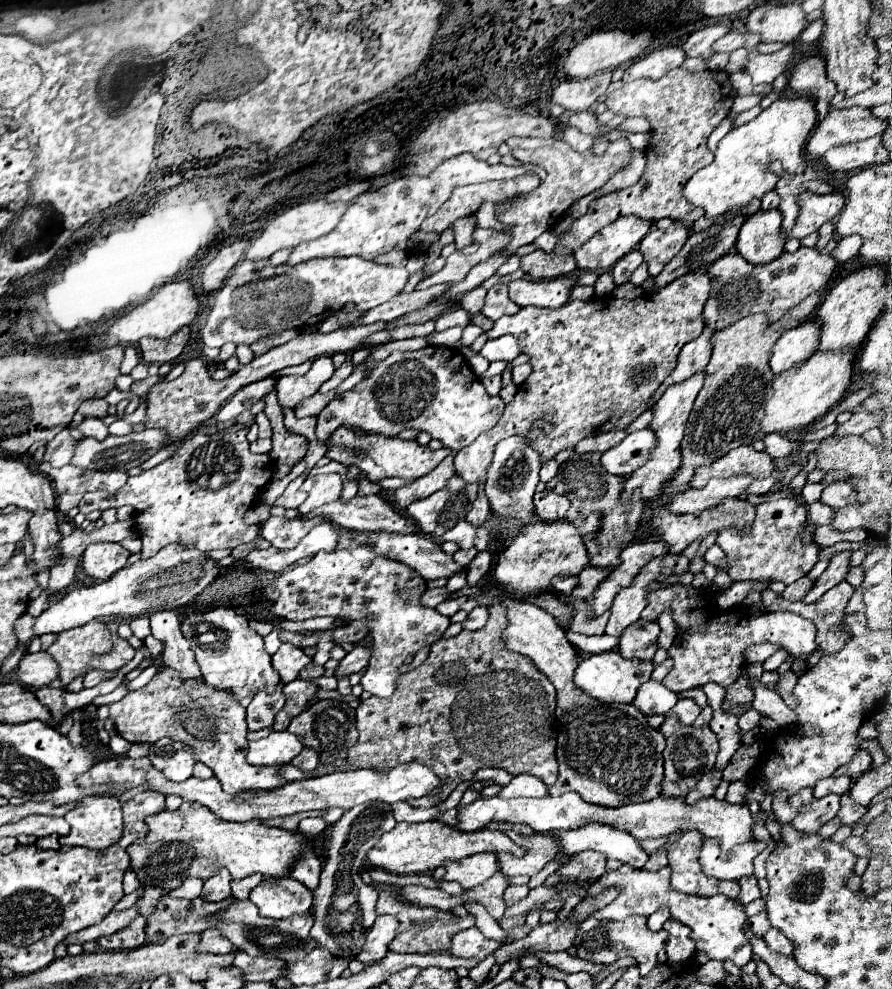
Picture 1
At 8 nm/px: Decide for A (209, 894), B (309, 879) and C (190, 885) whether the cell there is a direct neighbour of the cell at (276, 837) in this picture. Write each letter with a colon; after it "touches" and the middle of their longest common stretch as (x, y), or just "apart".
A: touches (218, 871)
B: touches (298, 861)
C: touches (185, 879)

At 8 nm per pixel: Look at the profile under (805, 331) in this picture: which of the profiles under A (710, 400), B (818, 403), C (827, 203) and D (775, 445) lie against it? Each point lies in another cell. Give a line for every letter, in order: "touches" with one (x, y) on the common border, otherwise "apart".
A: touches (778, 339)
B: touches (798, 363)
C: apart
D: apart

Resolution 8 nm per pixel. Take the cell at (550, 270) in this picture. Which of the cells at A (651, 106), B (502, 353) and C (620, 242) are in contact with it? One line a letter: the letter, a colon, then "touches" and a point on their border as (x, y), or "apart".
A: touches (561, 255)
B: apart
C: touches (575, 262)

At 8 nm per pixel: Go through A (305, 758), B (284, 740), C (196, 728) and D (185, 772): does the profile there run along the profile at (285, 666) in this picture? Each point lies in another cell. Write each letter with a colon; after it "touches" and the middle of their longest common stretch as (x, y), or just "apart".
A: apart
B: apart
C: apart
D: apart

